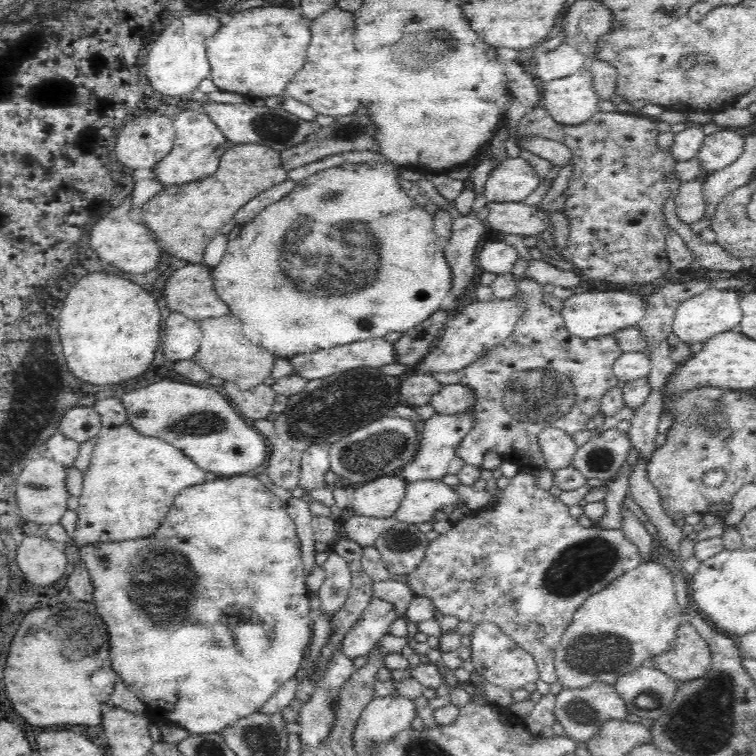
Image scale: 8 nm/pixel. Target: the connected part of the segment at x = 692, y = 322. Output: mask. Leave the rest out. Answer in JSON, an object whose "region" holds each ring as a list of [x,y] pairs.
{"region":[[[710,287],[704,292],[685,300],[675,312],[673,333],[688,346],[696,342],[705,343],[721,332],[737,330],[743,317],[741,309],[741,293],[737,290],[718,290]]]}

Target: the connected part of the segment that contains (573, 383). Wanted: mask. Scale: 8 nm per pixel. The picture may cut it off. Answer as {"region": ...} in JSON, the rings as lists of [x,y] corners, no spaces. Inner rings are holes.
{"region":[[[525,275],[520,276],[517,284],[518,299],[526,303],[526,312],[516,322],[514,332],[490,352],[484,353],[466,368],[456,372],[436,372],[435,380],[440,384],[461,383],[476,394],[475,426],[458,446],[456,457],[465,464],[483,468],[484,456],[496,452],[504,462],[517,465],[520,470],[544,469],[546,460],[541,454],[539,435],[546,428],[560,428],[572,436],[575,432],[586,430],[586,424],[602,414],[601,400],[610,390],[618,386],[617,377],[613,374],[614,361],[623,353],[617,340],[610,335],[584,339],[568,333],[561,315],[543,301],[543,285]]]}

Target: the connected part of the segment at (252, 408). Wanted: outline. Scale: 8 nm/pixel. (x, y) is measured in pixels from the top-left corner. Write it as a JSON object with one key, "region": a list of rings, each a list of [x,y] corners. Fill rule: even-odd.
{"region":[[[223,381],[220,384],[222,384],[224,394],[236,404],[242,416],[256,421],[266,419],[272,412],[277,394],[271,386],[261,383],[250,390],[242,391],[231,381]]]}

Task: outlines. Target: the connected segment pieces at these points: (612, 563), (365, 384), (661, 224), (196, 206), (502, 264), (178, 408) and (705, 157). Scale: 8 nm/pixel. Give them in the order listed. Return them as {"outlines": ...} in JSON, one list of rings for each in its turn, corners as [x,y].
{"outlines":[[[[519,470],[510,479],[508,486],[502,490],[503,496],[497,502],[492,503],[491,507],[485,507],[470,513],[464,520],[454,523],[448,532],[441,534],[434,541],[430,541],[422,562],[407,575],[409,578],[408,586],[412,589],[412,592],[415,595],[429,598],[434,603],[435,612],[439,616],[456,616],[460,621],[471,622],[475,625],[483,621],[497,624],[520,648],[523,648],[535,659],[539,670],[539,678],[552,684],[558,680],[555,669],[555,650],[566,628],[572,622],[572,616],[575,616],[575,612],[583,606],[584,600],[588,596],[592,596],[594,592],[600,592],[603,588],[606,588],[607,584],[622,576],[623,572],[642,564],[642,555],[640,555],[638,547],[631,540],[628,540],[628,537],[621,529],[605,530],[597,524],[590,528],[581,526],[578,520],[570,515],[569,507],[560,500],[560,497],[552,495],[549,490],[543,489],[536,484],[537,478],[538,475],[534,476]]],[[[358,367],[324,379],[308,381],[302,392],[288,397],[286,410],[274,422],[277,438],[271,443],[274,450],[270,454],[264,479],[269,484],[276,484],[284,496],[289,495],[290,491],[298,488],[301,459],[310,446],[318,444],[329,450],[334,442],[346,439],[355,430],[382,416],[398,416],[413,423],[420,421],[414,409],[397,406],[400,402],[400,384],[396,376],[386,376],[380,372],[380,368],[372,367]]],[[[543,106],[534,107],[527,111],[527,113],[519,120],[516,136],[519,142],[526,140],[526,138],[534,138],[539,136],[540,138],[555,140],[556,142],[566,145],[572,151],[573,171],[570,177],[570,184],[568,189],[564,192],[566,201],[564,203],[564,215],[568,217],[570,221],[570,234],[567,242],[566,250],[569,258],[573,261],[573,264],[580,268],[584,276],[588,276],[591,281],[595,283],[599,282],[612,282],[612,284],[636,284],[634,288],[638,288],[638,284],[648,284],[653,280],[658,280],[662,283],[663,276],[668,272],[671,266],[666,250],[666,235],[669,233],[668,226],[665,221],[663,213],[664,203],[668,197],[674,197],[680,190],[682,182],[678,179],[678,176],[674,175],[674,166],[678,160],[671,155],[671,149],[662,150],[656,145],[658,140],[659,130],[657,129],[657,123],[649,120],[647,117],[638,117],[629,115],[625,112],[602,112],[598,111],[598,114],[590,117],[590,120],[577,125],[563,125],[560,122],[556,122]]],[[[237,144],[228,147],[222,156],[219,167],[214,174],[188,184],[166,186],[160,194],[156,194],[150,202],[144,204],[144,224],[164,242],[166,252],[174,258],[182,258],[188,263],[202,263],[202,254],[208,242],[220,234],[225,224],[233,220],[234,212],[242,208],[246,202],[256,198],[260,193],[268,191],[279,183],[285,182],[288,171],[282,167],[281,152],[264,144]]],[[[498,239],[486,241],[477,257],[479,268],[497,275],[510,273],[516,260],[517,248]]],[[[162,380],[148,388],[126,392],[121,400],[128,423],[140,434],[166,440],[206,472],[224,474],[224,478],[243,475],[261,466],[266,458],[268,442],[211,386],[202,388],[196,384]]],[[[720,130],[704,137],[697,159],[708,174],[732,164],[742,153],[745,138],[732,130]]]]}

